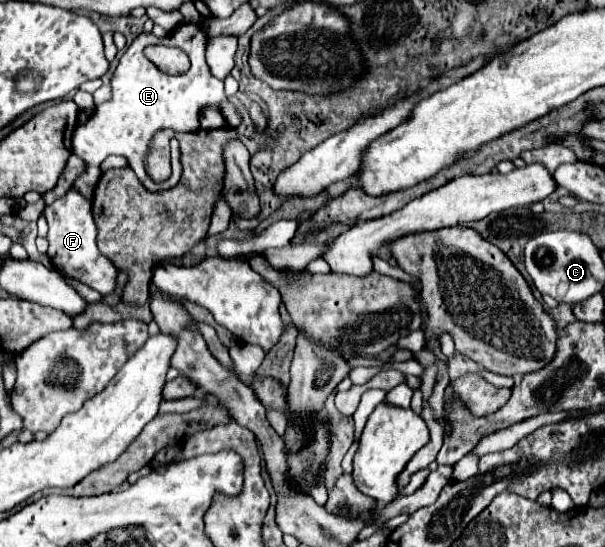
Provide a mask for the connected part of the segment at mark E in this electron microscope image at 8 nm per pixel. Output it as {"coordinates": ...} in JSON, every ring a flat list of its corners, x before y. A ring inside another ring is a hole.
{"coordinates":[[182,23,176,33,168,37,154,37,152,33,140,33,132,41,132,45,126,49,126,53,120,57,120,63,112,75,112,97,110,101,96,105,94,115,80,127,76,127,74,137,72,137,72,151,86,163,86,171,74,181,74,189,82,193,86,199,92,199,94,187,100,179,100,165,108,155,122,155,128,159,128,165,134,169,136,177,148,191,162,191,170,189,178,183,180,179,180,153,178,153,178,141,170,139,170,149,172,149,172,175,168,181,154,183,146,171,144,171,144,157,148,153,148,145,152,135,158,129,172,129,174,133,178,131,196,131,200,127,200,111,208,105,216,105,220,113,226,119,226,125,236,129,242,123,242,117,234,109,234,105,228,101,224,95,224,83,216,79,206,63,206,43,208,37,204,33,204,27,200,23],[154,43,164,43,170,47,178,47,189,57,191,66,182,75,168,75,162,73,152,61,144,57,144,47,154,45]]}

